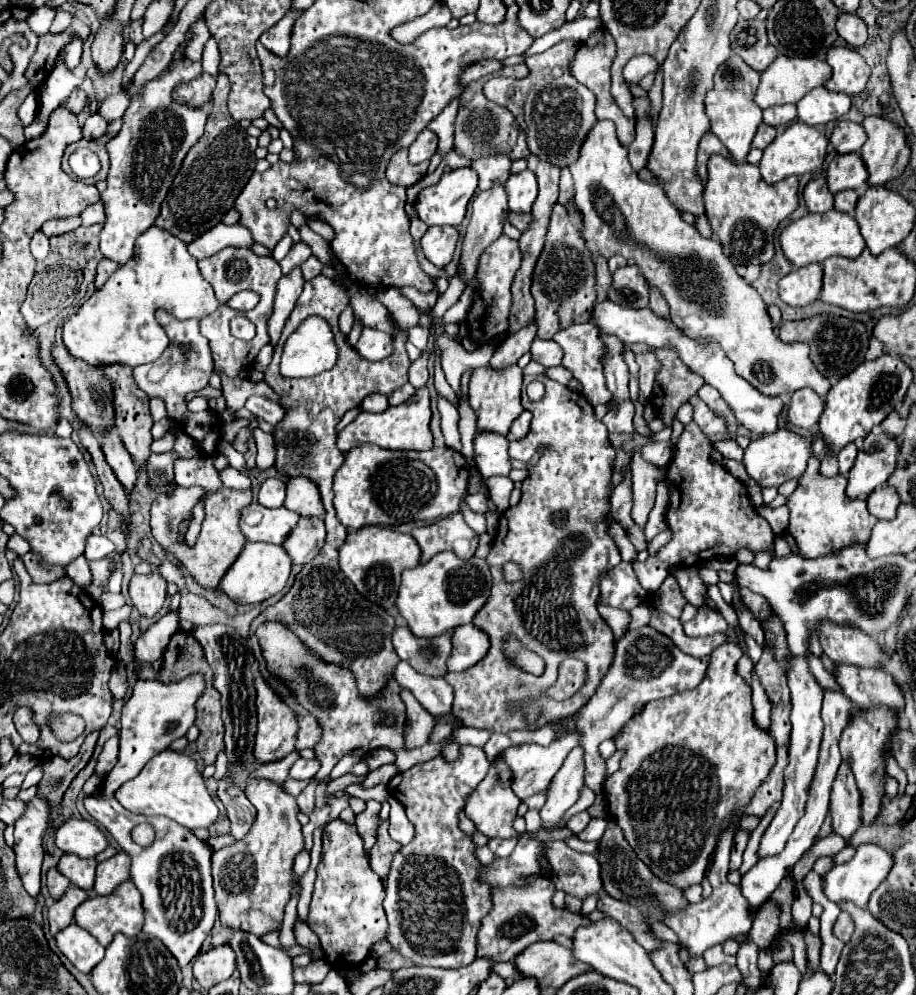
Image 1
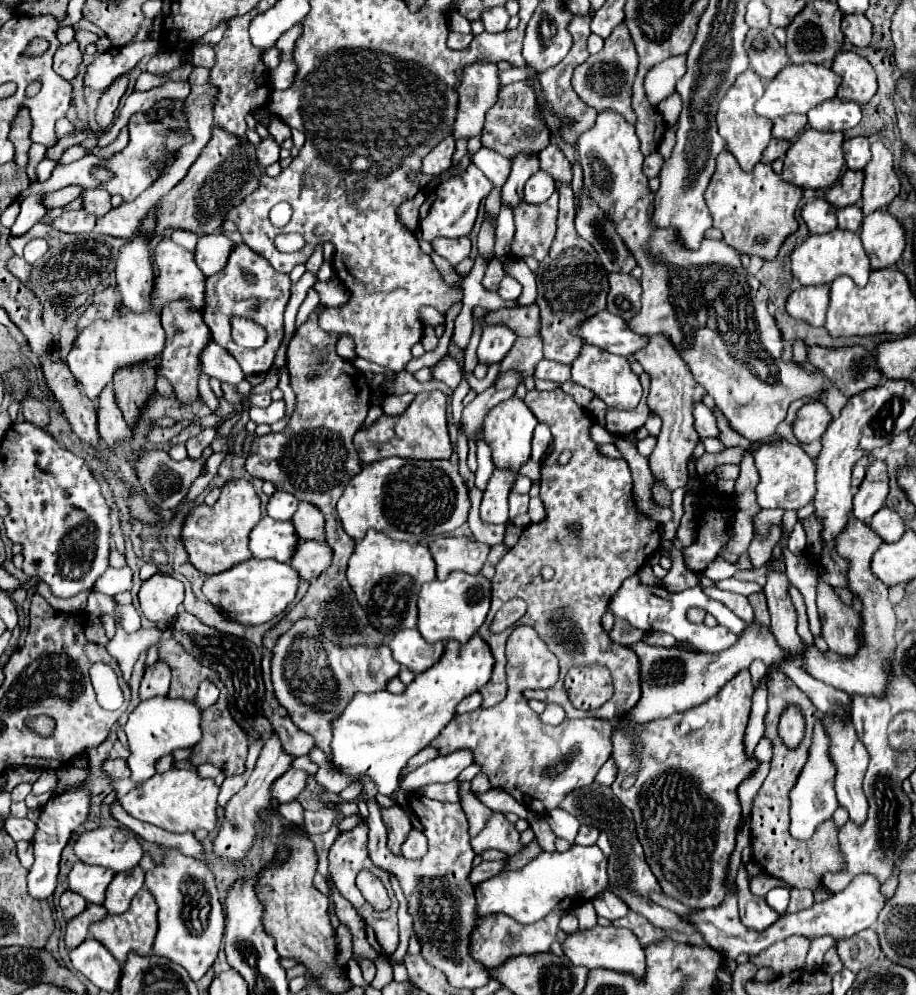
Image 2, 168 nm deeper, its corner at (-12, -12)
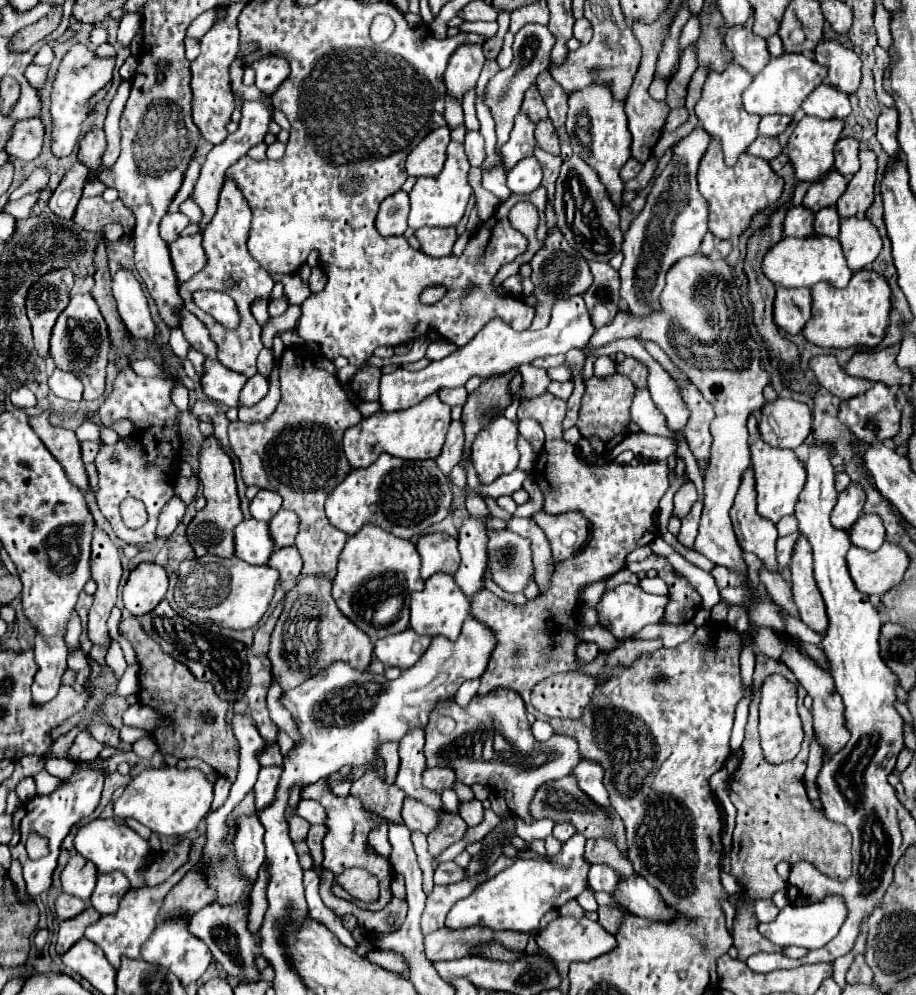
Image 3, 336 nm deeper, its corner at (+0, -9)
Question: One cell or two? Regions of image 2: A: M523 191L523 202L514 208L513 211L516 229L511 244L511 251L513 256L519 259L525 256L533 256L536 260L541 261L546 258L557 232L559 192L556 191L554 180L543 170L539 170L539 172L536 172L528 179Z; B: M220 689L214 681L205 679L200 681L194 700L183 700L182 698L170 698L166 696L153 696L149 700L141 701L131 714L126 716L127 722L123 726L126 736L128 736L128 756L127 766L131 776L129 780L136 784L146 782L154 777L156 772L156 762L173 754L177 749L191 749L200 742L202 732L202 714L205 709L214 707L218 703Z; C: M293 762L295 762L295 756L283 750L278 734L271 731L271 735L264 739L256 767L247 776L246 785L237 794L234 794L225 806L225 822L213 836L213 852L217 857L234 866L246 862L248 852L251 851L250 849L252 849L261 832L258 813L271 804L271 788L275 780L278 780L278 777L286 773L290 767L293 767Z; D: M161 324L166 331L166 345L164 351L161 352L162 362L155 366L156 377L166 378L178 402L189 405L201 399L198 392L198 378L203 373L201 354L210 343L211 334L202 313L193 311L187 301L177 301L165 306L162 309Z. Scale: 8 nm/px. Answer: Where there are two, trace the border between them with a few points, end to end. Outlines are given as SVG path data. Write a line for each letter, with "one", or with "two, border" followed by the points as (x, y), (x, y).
A: two, border (555, 190), (542, 203), (534, 205), (523, 201)
B: one
C: one
D: one

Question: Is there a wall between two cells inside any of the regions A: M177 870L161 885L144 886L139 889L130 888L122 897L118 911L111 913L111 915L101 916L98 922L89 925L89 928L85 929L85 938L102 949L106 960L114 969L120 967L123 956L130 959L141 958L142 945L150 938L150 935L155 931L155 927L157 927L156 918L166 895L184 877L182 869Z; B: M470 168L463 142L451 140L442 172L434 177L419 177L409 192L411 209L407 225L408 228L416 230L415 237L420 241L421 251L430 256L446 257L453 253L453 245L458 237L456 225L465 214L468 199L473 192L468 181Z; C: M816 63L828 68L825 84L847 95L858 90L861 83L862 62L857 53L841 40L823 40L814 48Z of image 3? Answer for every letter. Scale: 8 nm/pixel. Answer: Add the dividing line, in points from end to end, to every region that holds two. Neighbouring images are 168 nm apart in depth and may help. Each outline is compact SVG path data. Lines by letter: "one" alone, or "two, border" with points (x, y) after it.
A: one
B: two, border (455, 226), (425, 225), (416, 230)
C: one

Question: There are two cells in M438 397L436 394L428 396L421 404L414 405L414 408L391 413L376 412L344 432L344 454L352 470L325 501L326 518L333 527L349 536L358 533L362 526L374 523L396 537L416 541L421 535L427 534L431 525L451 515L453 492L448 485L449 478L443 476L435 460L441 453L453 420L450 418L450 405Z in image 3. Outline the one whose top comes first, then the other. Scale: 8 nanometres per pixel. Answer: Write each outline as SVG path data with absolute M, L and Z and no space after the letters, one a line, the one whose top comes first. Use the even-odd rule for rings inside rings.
M438 395L428 396L414 408L397 412L376 412L363 418L360 424L344 432L344 454L354 469L369 467L384 453L406 460L425 460L438 458L451 425L451 407L443 403Z
M388 453L369 467L350 470L346 479L326 499L326 518L343 533L355 535L362 526L374 523L388 533L416 541L427 529L452 512L449 478L443 476L434 459L406 460Z

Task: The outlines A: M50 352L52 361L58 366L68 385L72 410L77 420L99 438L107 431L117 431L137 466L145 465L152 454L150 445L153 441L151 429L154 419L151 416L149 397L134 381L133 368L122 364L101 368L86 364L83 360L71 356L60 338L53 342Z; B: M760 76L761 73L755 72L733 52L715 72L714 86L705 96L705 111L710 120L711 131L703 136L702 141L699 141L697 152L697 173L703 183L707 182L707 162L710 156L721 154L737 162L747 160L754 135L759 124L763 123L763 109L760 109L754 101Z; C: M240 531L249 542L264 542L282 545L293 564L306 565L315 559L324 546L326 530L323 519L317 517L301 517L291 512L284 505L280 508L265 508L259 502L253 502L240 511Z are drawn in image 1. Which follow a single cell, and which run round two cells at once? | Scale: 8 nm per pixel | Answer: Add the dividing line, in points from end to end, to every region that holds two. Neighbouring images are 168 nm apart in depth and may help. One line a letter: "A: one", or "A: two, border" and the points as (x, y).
A: two, border (103, 367), (102, 373), (109, 381), (113, 393), (114, 429)
B: two, border (711, 130), (727, 149), (730, 156)
C: two, border (301, 517), (294, 524), (282, 544)

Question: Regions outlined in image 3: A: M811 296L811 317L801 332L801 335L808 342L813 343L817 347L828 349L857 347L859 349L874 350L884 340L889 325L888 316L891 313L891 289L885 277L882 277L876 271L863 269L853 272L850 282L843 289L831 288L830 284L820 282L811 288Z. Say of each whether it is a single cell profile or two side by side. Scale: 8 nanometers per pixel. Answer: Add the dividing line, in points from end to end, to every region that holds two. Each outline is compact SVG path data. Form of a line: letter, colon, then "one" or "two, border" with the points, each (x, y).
A: one

